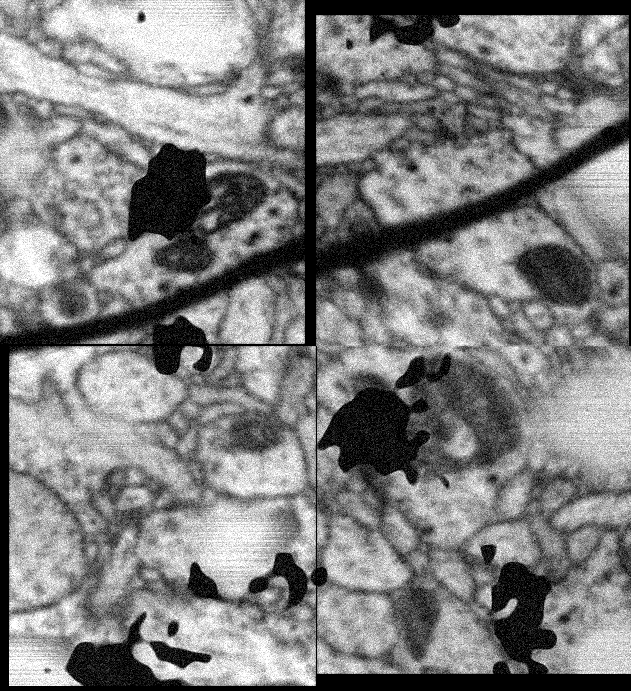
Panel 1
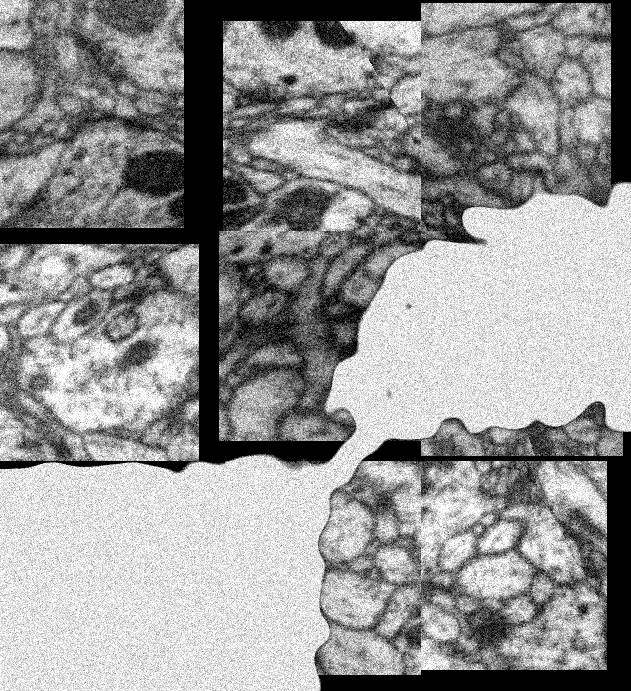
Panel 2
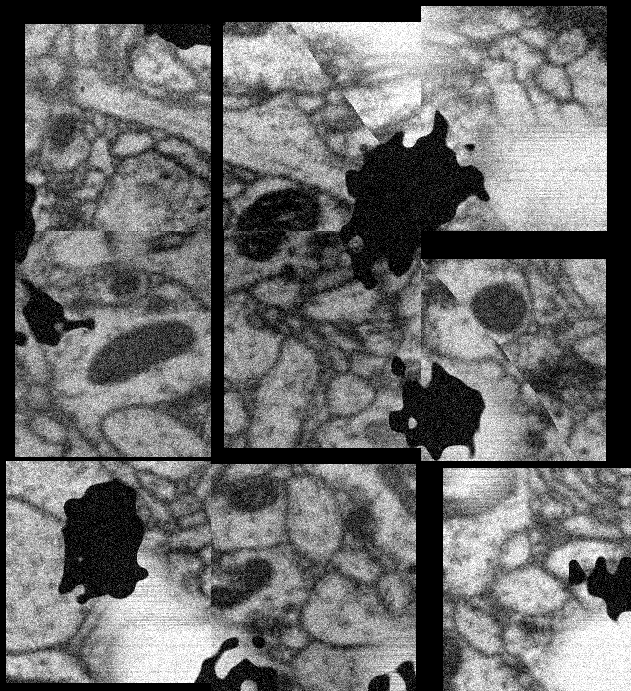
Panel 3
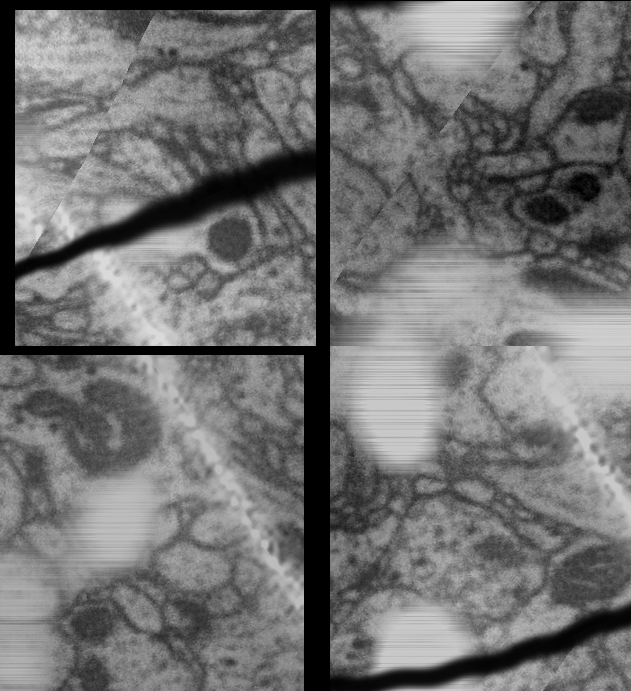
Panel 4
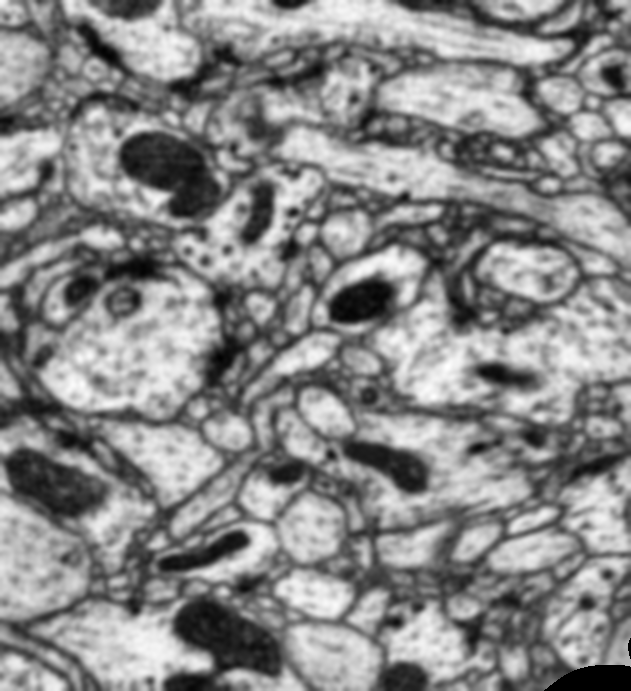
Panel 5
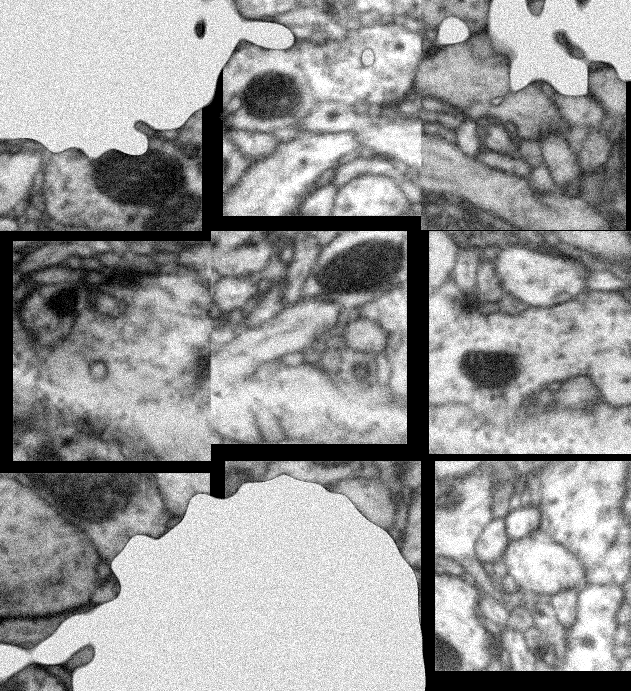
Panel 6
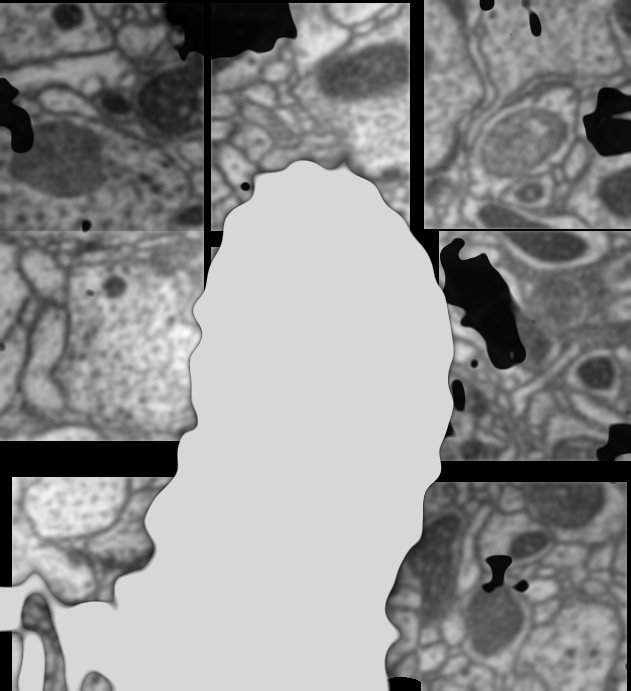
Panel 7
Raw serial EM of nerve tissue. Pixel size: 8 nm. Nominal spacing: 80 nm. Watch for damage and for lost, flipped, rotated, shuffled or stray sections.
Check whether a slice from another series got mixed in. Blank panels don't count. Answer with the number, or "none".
7

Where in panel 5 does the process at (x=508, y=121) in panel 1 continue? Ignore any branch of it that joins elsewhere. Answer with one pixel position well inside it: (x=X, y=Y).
(x=557, y=145)

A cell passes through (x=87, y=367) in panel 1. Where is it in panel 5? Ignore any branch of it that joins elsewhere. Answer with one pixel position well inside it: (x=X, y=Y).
(x=182, y=465)

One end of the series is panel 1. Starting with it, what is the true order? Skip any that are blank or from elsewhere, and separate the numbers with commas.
1, 3, 4, 2, 5, 6

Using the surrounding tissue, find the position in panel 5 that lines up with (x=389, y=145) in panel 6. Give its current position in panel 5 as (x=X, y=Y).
(x=359, y=174)

